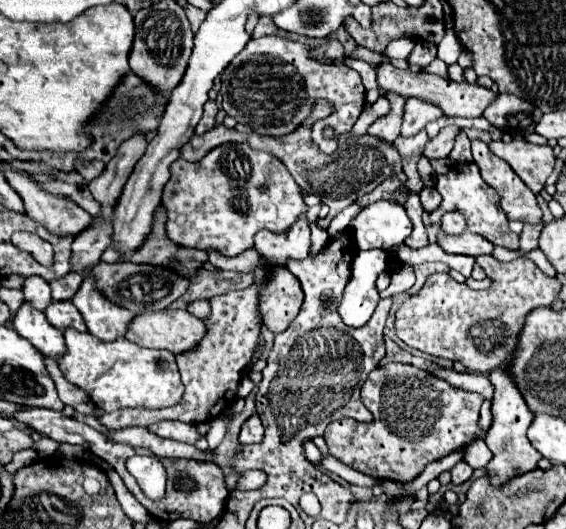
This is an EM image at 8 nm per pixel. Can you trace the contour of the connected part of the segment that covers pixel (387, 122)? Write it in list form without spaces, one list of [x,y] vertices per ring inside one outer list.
[[[384,92],[384,96],[392,104],[390,112],[372,124],[368,128],[368,134],[376,136],[380,140],[386,140],[386,142],[394,142],[400,136],[400,124],[402,124],[402,114],[404,114],[406,98],[396,94],[396,92]]]

